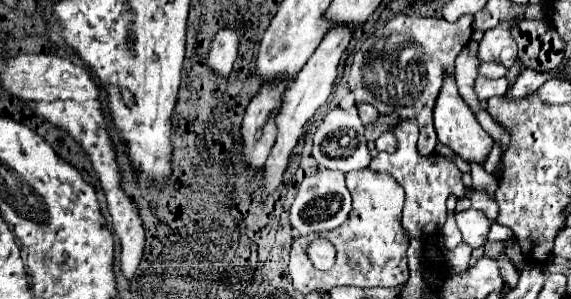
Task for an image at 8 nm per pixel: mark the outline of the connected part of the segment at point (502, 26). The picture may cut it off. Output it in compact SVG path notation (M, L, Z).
M511 18L499 22L495 28L487 30L481 44L479 44L479 60L483 62L497 62L505 68L511 68L517 60L515 40L511 36L511 28L517 26L521 18Z

